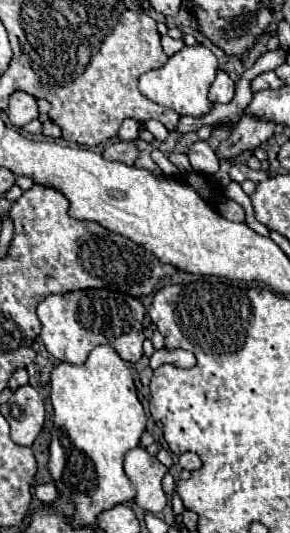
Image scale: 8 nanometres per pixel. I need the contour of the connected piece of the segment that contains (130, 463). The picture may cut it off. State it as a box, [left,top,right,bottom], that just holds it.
[125,446,167,512]

